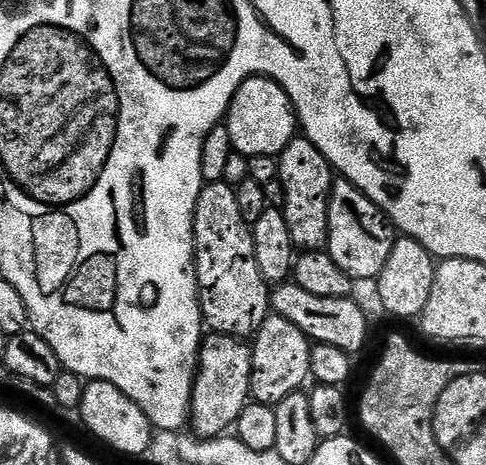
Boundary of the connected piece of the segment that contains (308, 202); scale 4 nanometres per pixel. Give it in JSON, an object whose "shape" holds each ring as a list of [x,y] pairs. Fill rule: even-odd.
{"shape":[[[297,137],[286,145],[286,149],[278,156],[280,165],[279,181],[286,193],[286,201],[283,205],[286,225],[290,225],[290,237],[292,246],[301,252],[323,251],[328,245],[328,218],[330,217],[330,197],[334,186],[334,172],[332,164],[319,149],[306,137]]]}

